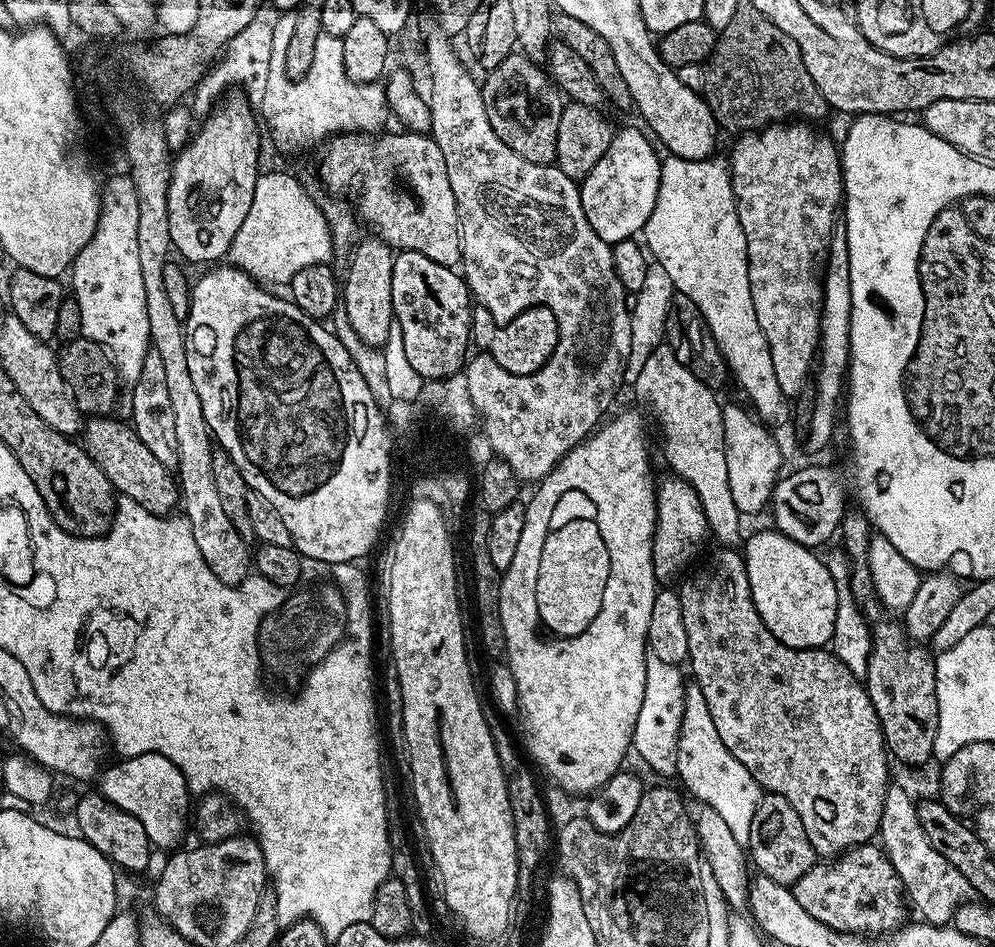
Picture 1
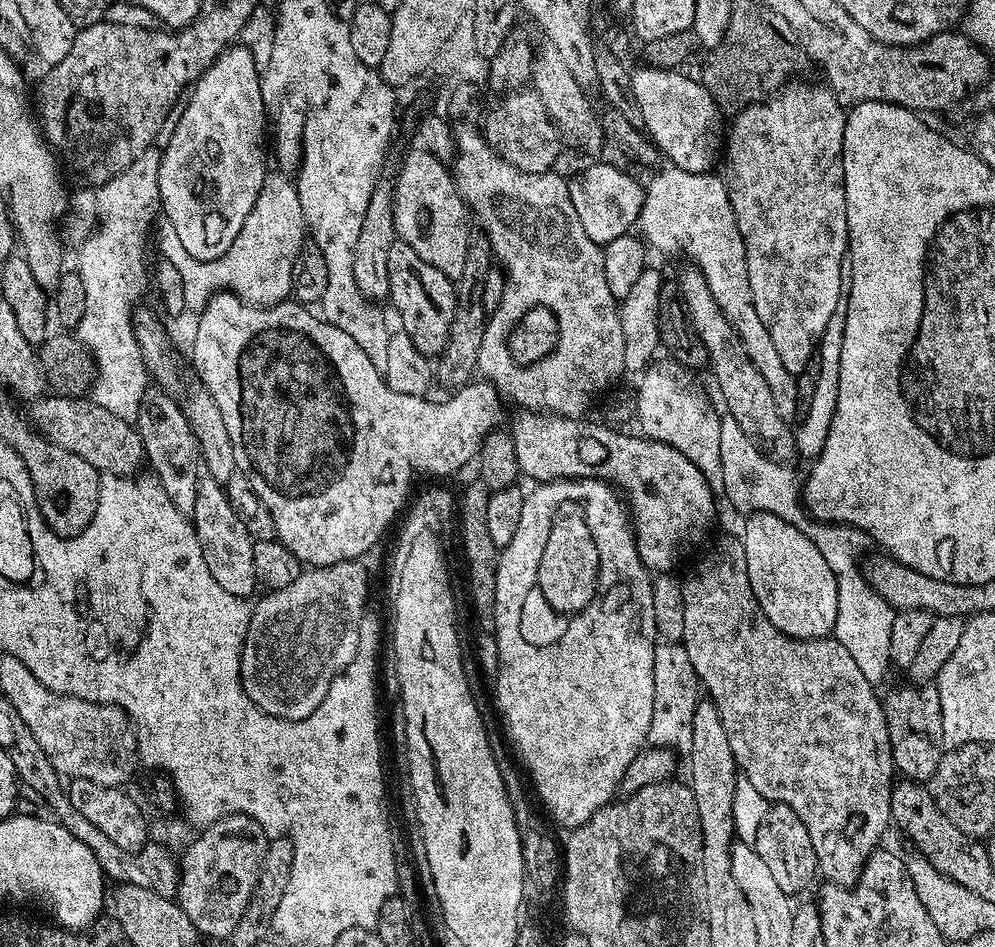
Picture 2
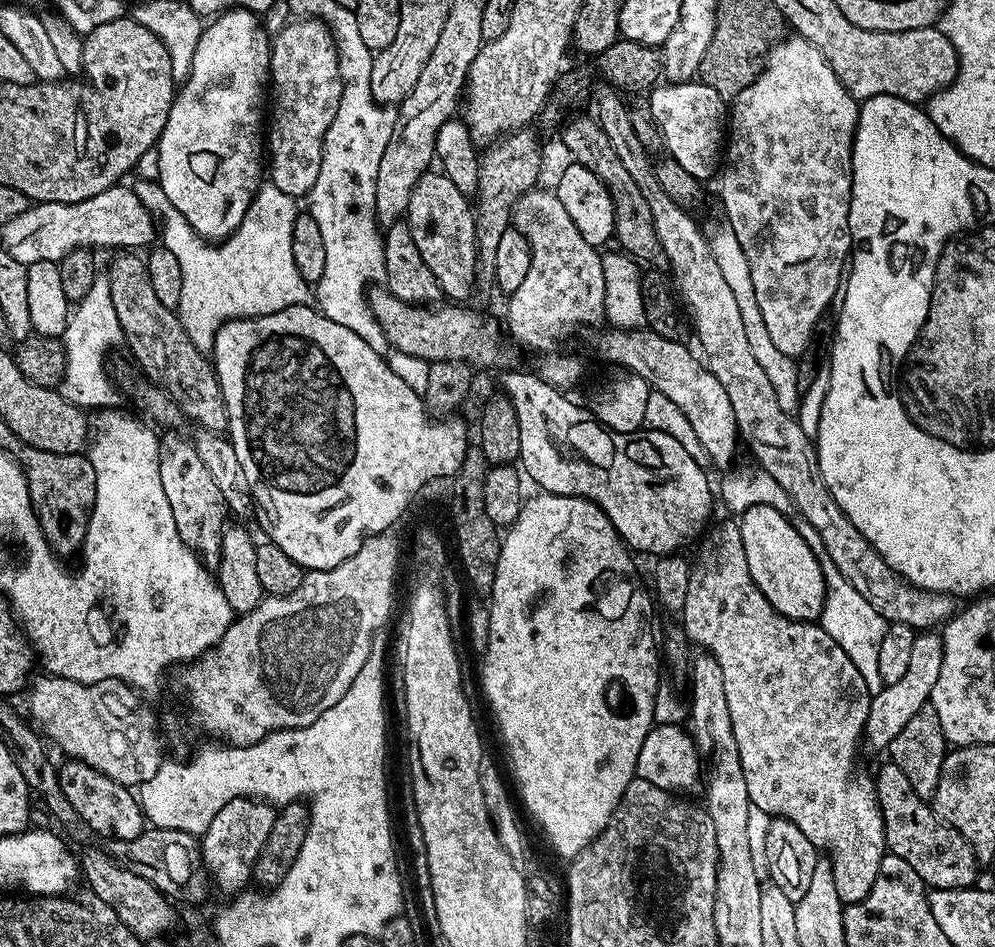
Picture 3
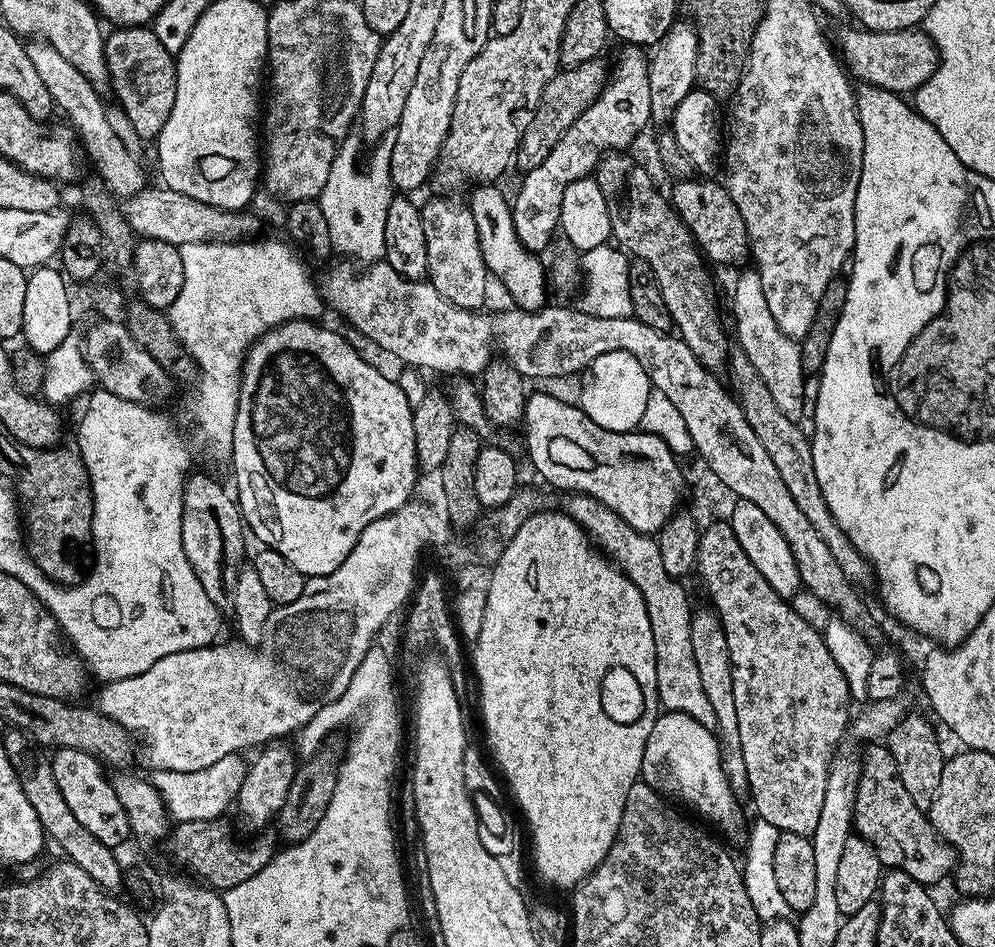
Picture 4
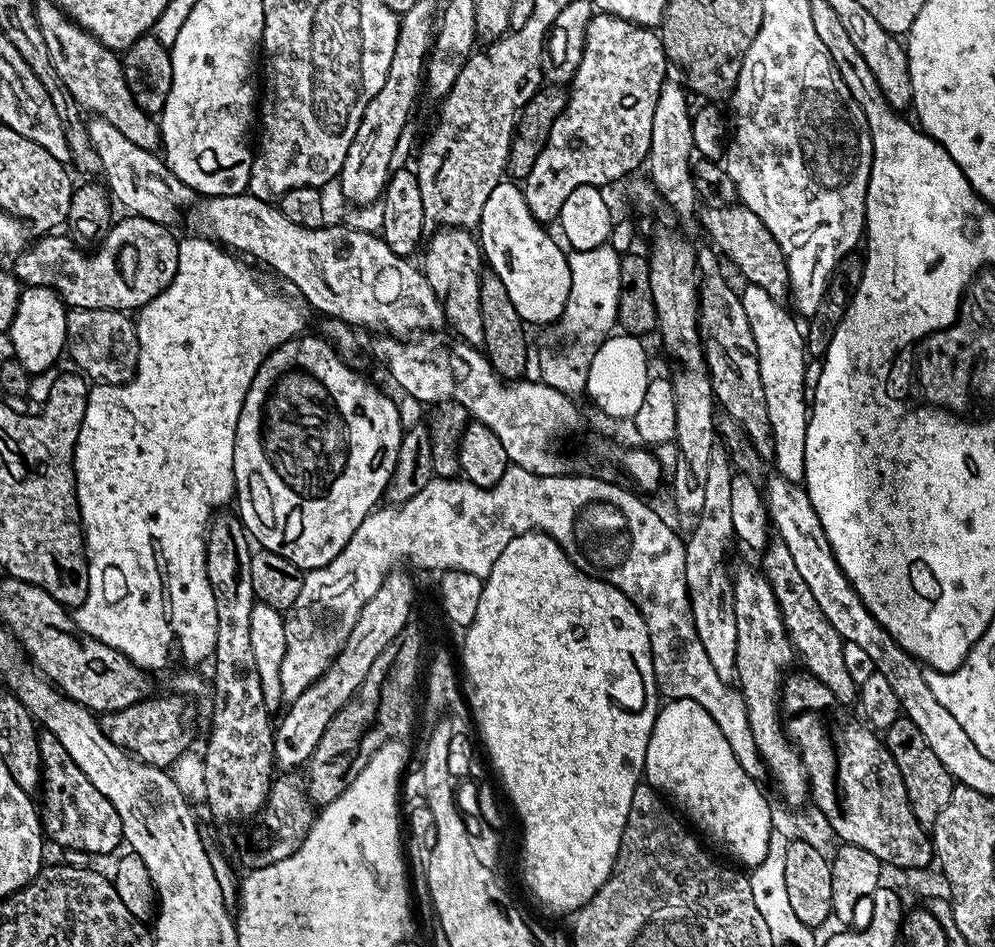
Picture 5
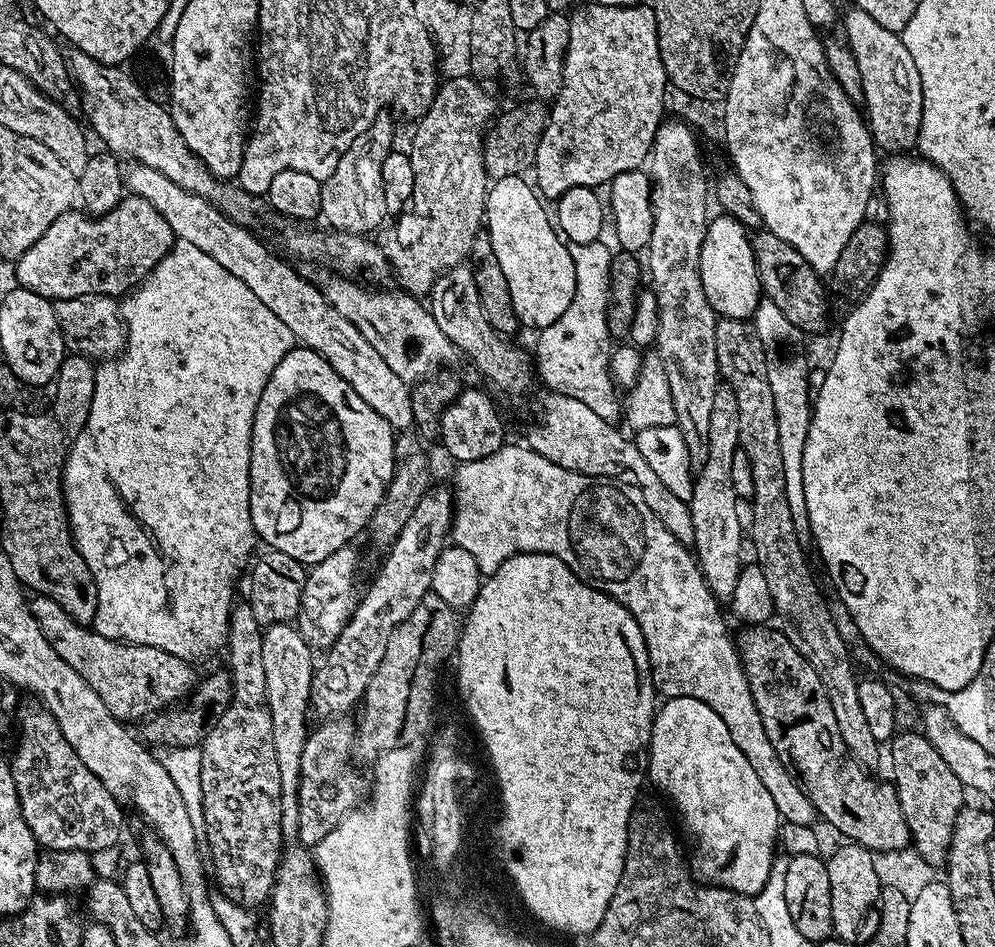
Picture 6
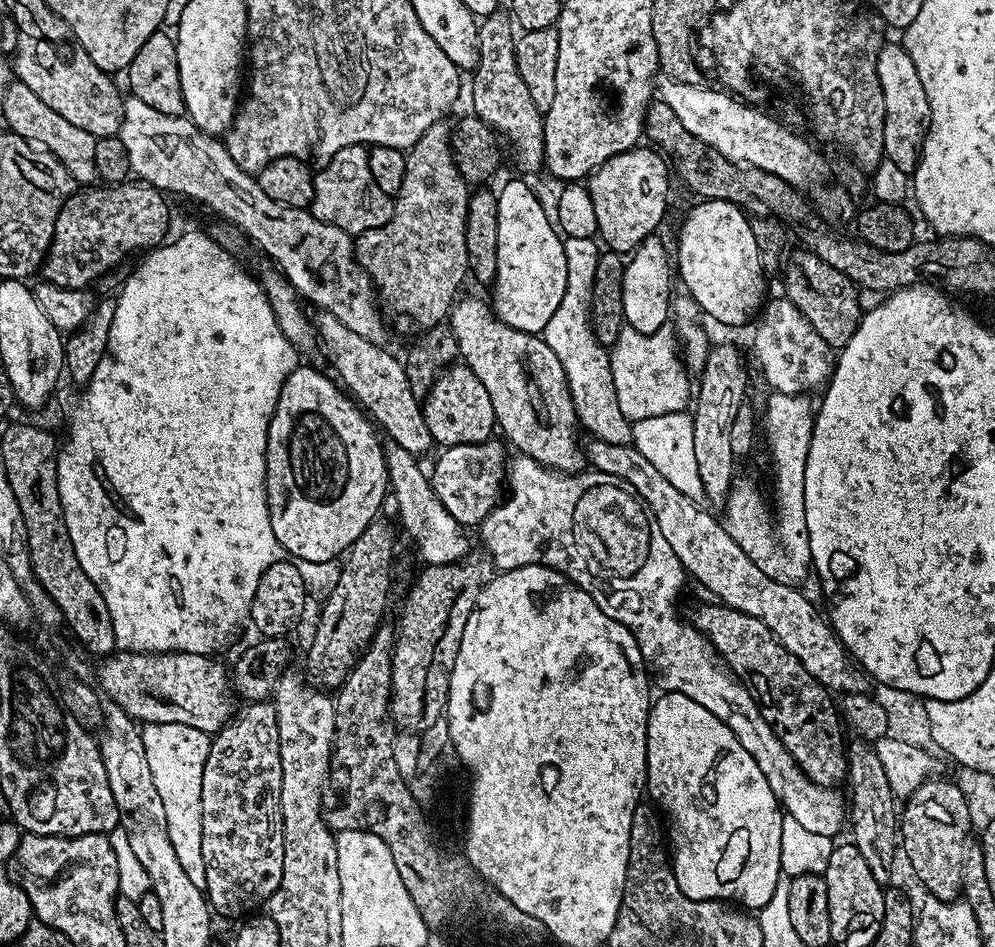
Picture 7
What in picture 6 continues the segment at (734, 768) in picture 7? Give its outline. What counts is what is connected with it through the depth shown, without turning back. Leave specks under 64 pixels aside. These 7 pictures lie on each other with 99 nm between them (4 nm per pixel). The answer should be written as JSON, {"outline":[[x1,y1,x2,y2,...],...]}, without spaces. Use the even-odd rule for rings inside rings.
{"outline":[[673,696,665,699,657,707,652,721,652,741,648,744,648,770,646,776,650,784,653,784,658,791,665,792,672,799,673,806,680,811,680,820,684,823,685,830,692,835,692,844,696,847,696,857,693,860,691,857,690,868,696,879,706,884,715,884,717,888,729,888,743,896,755,898,766,886,766,882,770,878,770,870,774,859,772,851,778,848,778,833,782,827,782,821,778,814,778,806,774,806,774,798,770,798,766,786,762,786,758,774,754,774,754,766,750,766,746,754,742,754,742,750,738,750,738,746,734,746,734,738,730,738,730,730,726,726,726,722,722,722,722,718,718,718,718,714,714,714,714,710,710,710,710,706,706,706,706,702,698,702,698,698]]}

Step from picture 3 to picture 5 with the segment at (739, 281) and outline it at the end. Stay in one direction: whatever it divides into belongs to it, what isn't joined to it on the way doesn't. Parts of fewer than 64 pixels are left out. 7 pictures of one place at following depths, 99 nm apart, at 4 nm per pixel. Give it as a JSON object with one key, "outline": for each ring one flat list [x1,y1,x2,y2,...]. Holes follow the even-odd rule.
{"outline":[[745,283,743,287,740,301,754,334,754,346,758,346,758,370,762,370,762,390,766,390,766,410,770,413,770,426,780,460,778,472,788,480,800,482,804,479,806,426,810,415,810,392,804,387,809,361,805,333,796,325,797,317,787,307,784,309,781,301,770,298,762,286]]}

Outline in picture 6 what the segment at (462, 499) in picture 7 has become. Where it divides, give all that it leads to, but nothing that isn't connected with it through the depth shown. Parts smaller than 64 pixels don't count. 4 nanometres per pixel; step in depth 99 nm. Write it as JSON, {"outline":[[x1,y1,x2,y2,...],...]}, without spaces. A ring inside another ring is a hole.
{"outline":[[436,486,429,487,421,502,418,502,418,506,414,508,414,513,410,514,410,519,403,526,398,538,385,553,386,558,382,567,379,568,366,594,363,593,357,601,357,606,343,628,342,634,323,655,325,658,321,666,319,663,319,666,313,671,310,708,315,715,317,712,320,718,342,716,351,713,351,708,354,707,353,709,355,709,363,701,366,686,370,686,370,678,374,676,379,663,382,662,390,635,393,634,397,626,410,616,411,611,418,606,422,598,431,593,434,565,442,542,440,540,449,535,454,513,455,499,453,493,449,489,446,491,442,488,436,488]]}

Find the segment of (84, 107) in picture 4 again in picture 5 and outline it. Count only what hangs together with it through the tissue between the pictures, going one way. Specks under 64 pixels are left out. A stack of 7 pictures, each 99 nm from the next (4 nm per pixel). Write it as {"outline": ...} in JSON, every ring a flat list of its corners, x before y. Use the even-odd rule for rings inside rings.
{"outline":[[92,118,87,121,88,133,90,134,90,142,94,146,94,150,98,150,98,158,102,158,102,180,106,185,113,201,117,205,120,204,129,213,141,216,142,218,150,218,150,222,158,222,159,224,175,225,175,220,181,219,182,213,191,208,194,203,194,193,190,186,186,186,186,182,182,182,168,169,168,165,156,152,147,152,138,146,134,146,134,142,130,142,130,138,125,138,115,126,110,126,110,122,99,118]]}

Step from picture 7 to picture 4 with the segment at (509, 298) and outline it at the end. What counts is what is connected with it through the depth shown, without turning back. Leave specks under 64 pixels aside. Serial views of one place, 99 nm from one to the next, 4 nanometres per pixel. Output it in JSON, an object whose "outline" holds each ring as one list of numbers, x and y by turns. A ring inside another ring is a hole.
{"outline":[[489,182,473,187,470,207,474,214,474,226,478,226,478,242,482,258,489,273,504,283,506,291,512,295,511,303,526,312,538,312,549,303,550,280,546,275,546,264,539,255,524,248,514,228,511,203,504,201,504,192,495,183]]}

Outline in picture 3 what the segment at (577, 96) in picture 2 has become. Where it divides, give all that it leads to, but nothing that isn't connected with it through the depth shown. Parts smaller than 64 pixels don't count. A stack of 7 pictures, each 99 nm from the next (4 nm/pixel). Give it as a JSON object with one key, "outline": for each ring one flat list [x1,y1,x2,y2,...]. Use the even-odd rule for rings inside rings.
{"outline":[[580,116,572,120,564,128,564,144,573,152,575,163,586,166,608,187,608,192,614,202,614,214,616,218,615,239,620,239,619,247,627,255,637,261,652,260,661,255,658,234,652,225,650,206,642,194,642,190,630,178,626,166,622,166,622,158,618,158,614,146,610,146,610,138,602,130,599,119,588,116]]}

